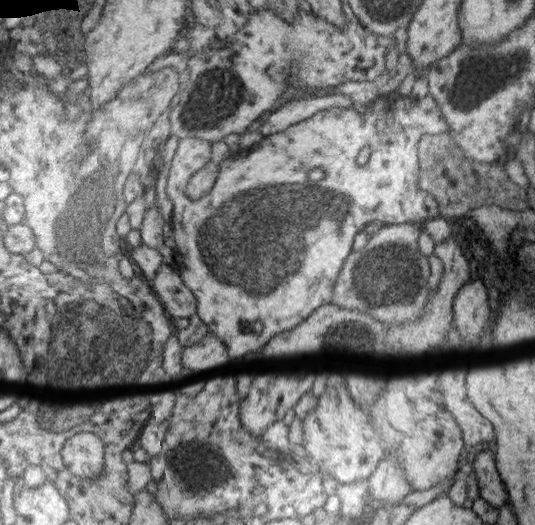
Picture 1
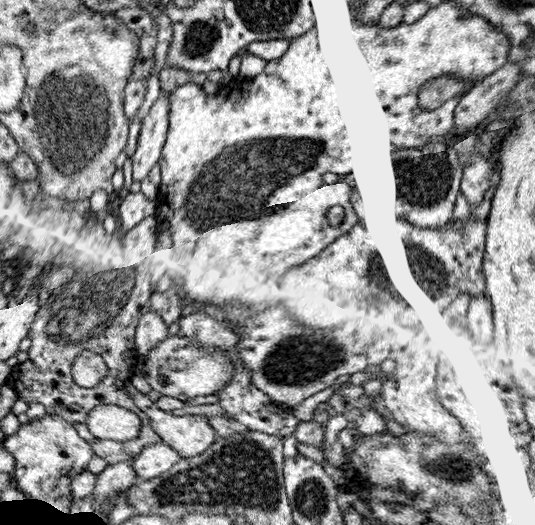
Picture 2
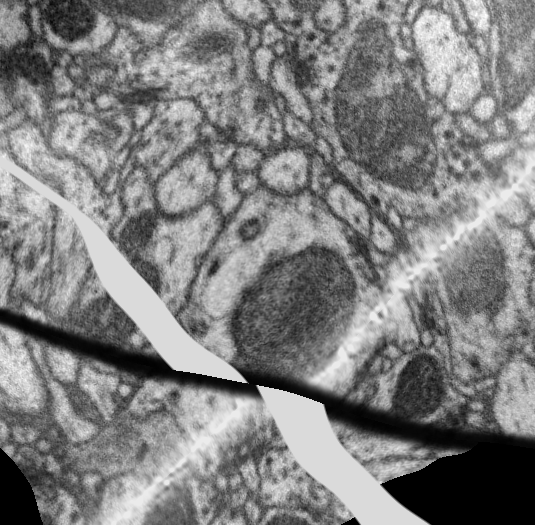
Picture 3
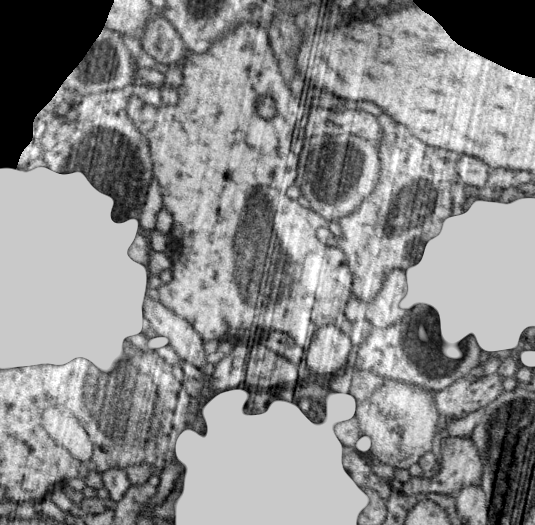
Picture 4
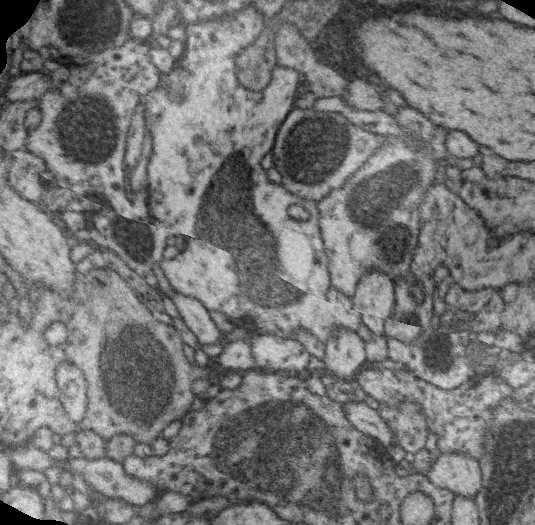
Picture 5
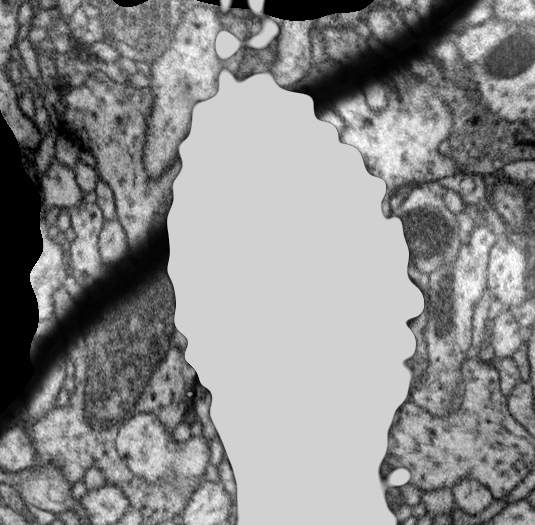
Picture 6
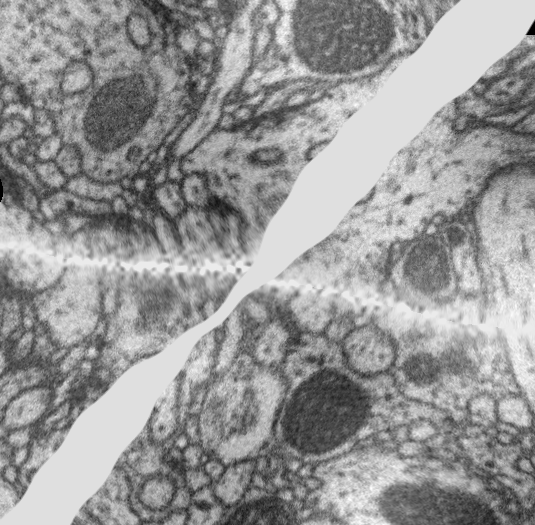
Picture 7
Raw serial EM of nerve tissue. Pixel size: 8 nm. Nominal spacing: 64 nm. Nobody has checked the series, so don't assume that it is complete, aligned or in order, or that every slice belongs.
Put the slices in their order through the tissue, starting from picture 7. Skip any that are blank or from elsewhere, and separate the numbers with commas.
7, 4, 2, 5, 3, 1, 6

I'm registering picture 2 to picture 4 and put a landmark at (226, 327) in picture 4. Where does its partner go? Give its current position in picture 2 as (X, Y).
(172, 181)

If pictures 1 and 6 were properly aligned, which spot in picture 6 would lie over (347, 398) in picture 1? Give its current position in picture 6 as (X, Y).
(426, 423)

